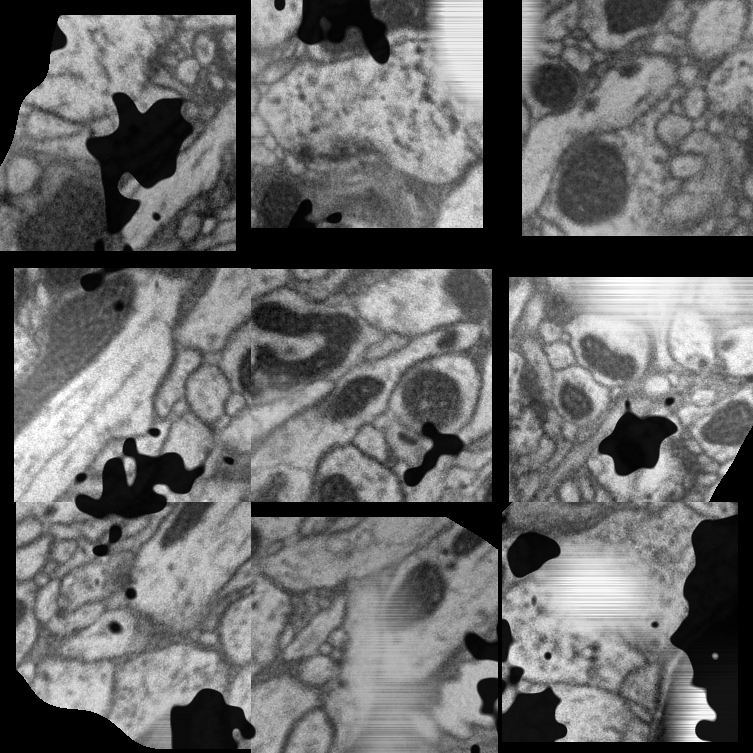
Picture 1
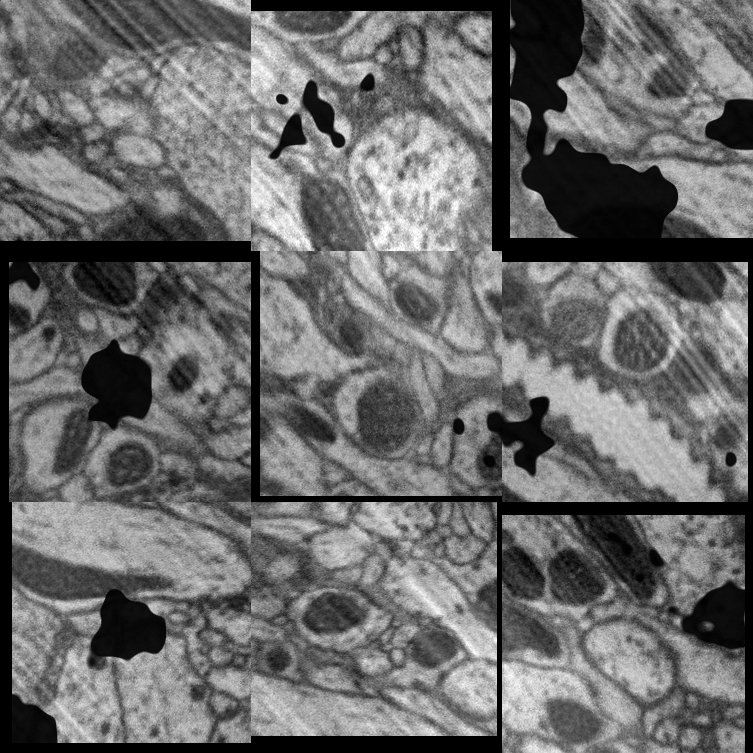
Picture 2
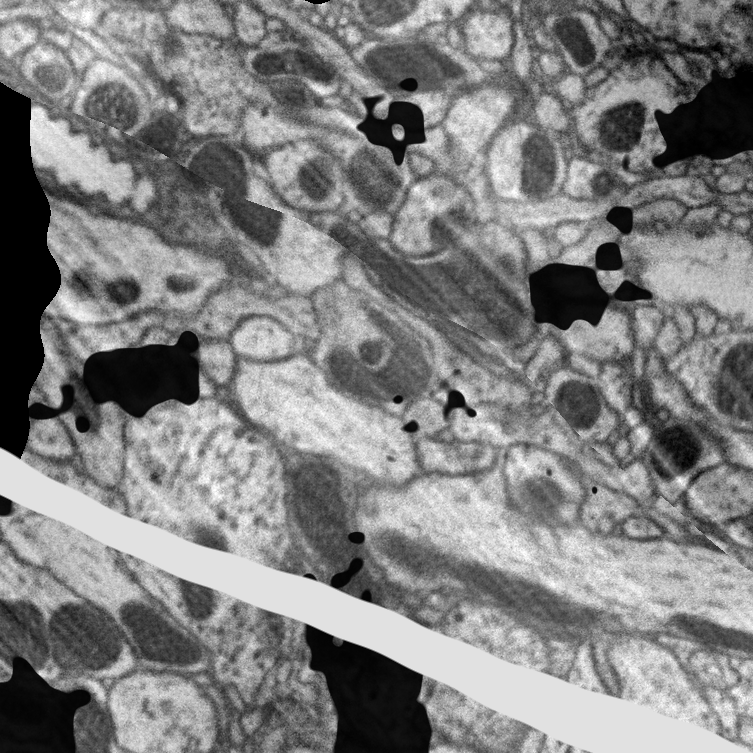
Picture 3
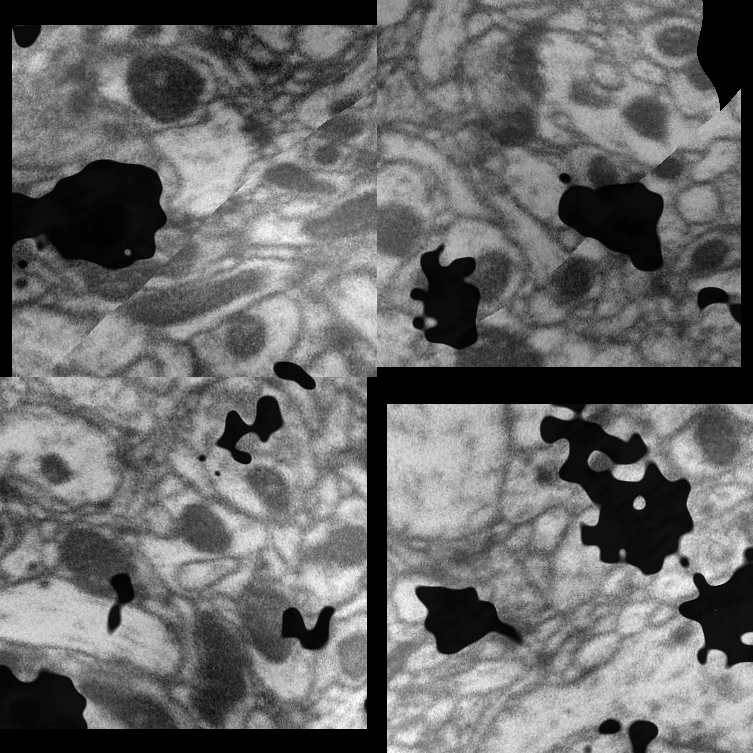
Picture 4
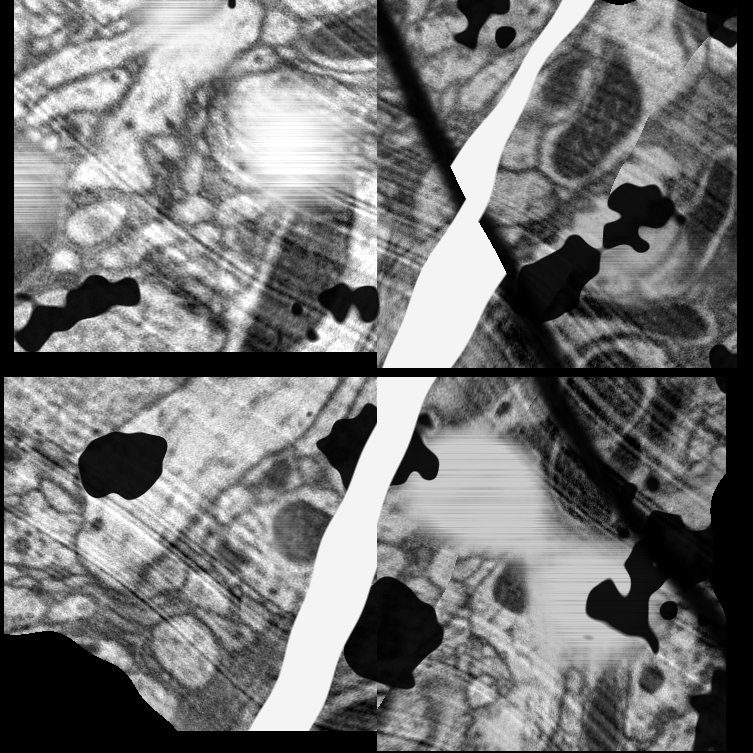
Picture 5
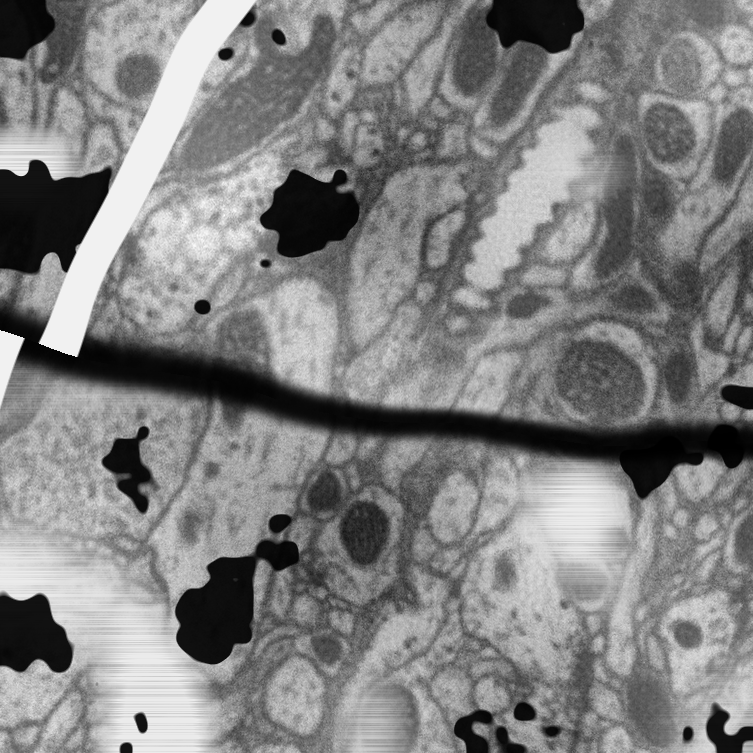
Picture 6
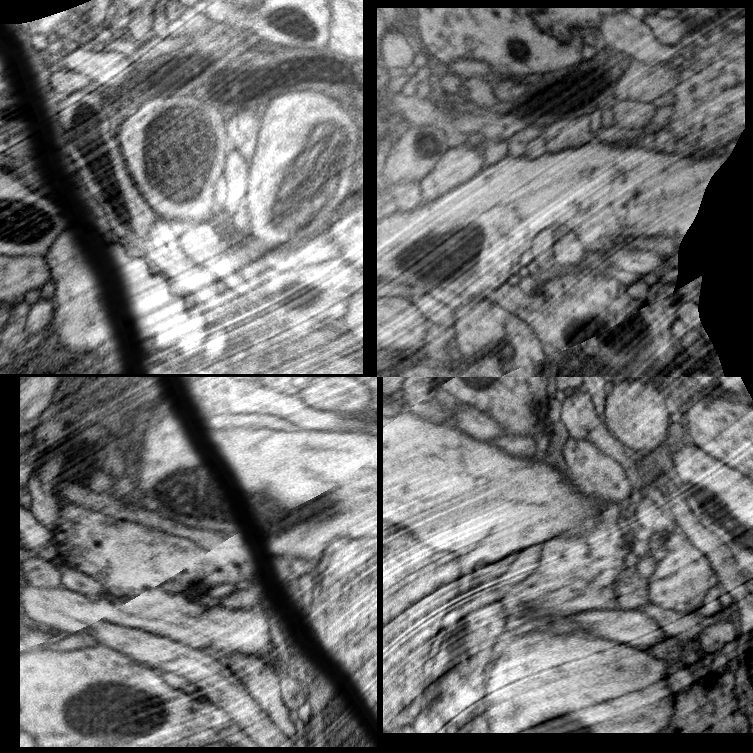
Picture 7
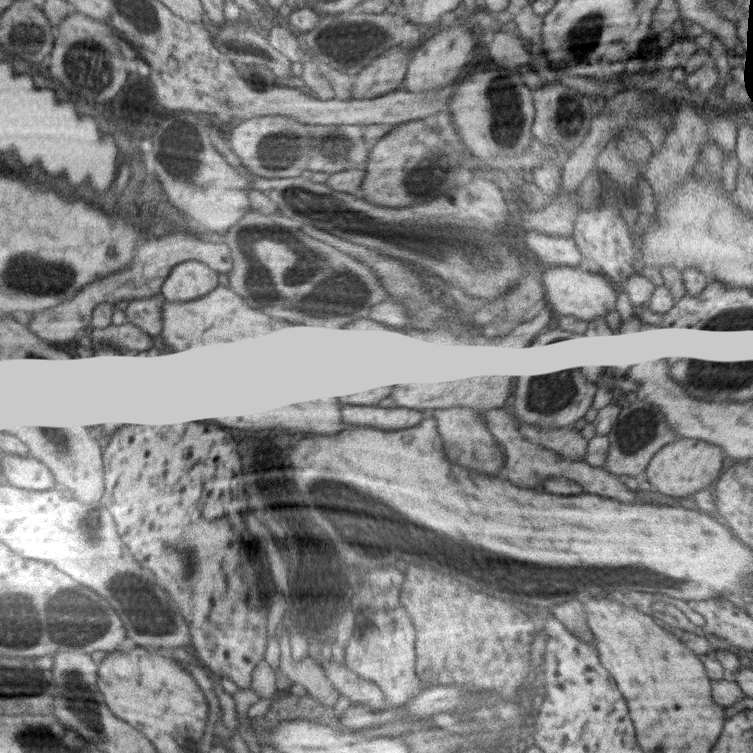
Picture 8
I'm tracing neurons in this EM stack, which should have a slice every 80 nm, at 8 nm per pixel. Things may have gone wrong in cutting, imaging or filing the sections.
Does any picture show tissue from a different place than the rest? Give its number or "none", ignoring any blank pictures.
4

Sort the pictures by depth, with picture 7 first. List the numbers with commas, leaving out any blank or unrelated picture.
7, 5, 6, 2, 1, 8, 3

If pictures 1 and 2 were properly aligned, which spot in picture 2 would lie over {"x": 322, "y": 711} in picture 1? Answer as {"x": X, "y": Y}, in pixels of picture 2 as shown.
{"x": 456, "y": 33}

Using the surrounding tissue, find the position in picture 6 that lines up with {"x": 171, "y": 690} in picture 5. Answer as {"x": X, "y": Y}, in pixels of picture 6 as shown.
{"x": 291, "y": 744}

